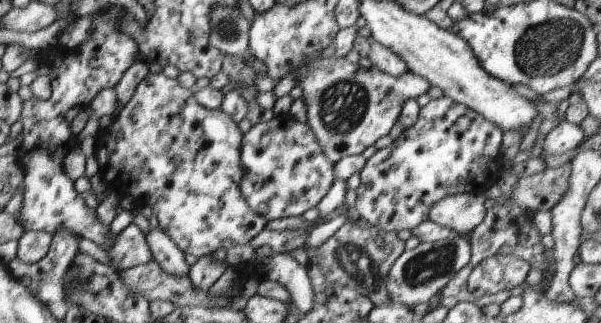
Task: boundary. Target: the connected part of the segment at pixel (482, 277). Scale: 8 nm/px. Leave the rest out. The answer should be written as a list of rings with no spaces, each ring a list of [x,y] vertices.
[[[494,255],[485,258],[478,263],[468,275],[467,290],[474,295],[474,298],[479,298],[484,294],[495,294],[499,291],[510,290],[524,282],[528,267],[523,264],[521,259],[511,255]]]

